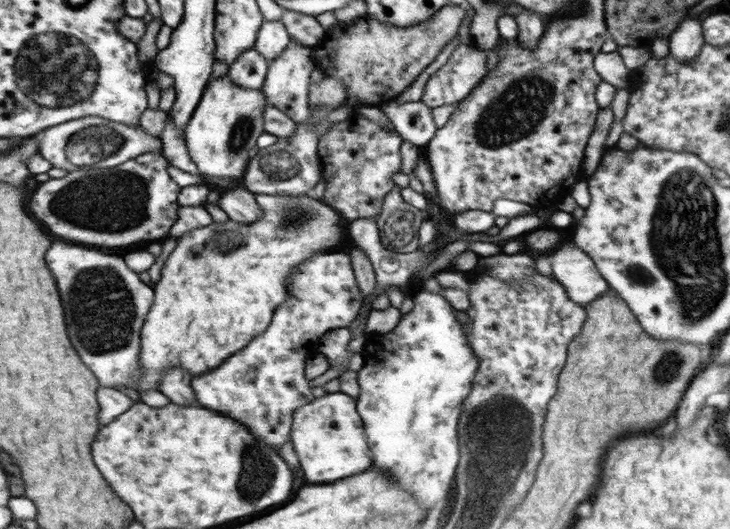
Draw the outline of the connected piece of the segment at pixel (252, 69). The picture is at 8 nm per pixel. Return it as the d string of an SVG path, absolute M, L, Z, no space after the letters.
M256 47L244 52L229 66L227 76L234 85L246 90L261 90L269 73L269 64Z

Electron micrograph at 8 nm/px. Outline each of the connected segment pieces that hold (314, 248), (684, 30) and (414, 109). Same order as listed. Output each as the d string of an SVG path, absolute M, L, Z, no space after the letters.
M260 193L255 194L255 199L258 205L260 205L261 218L254 223L242 224L233 222L231 219L222 222L222 224L212 224L212 226L206 226L206 228L200 228L200 230L194 230L190 234L186 234L184 238L179 239L178 246L174 250L174 254L170 256L166 268L164 268L164 274L162 274L159 282L154 285L157 289L157 303L154 305L150 315L148 315L148 321L143 330L142 335L142 377L140 377L140 385L138 385L137 392L140 394L140 401L142 392L148 392L148 390L160 390L160 384L166 376L166 372L174 370L174 368L184 368L188 372L194 372L194 376L202 376L206 372L212 372L224 363L227 358L230 358L234 352L238 352L238 349L244 348L252 339L262 334L266 327L272 321L272 315L274 315L274 309L280 306L280 304L286 301L286 278L290 274L290 270L294 266L298 266L300 262L304 262L308 256L314 256L318 252L326 252L328 248L334 248L338 246L338 242L342 240L344 236L344 226L342 226L342 220L340 220L340 214L334 208L330 208L328 204L322 204L318 202L318 198L311 196L270 196L268 194Z
M686 16L678 30L670 35L669 52L678 62L692 62L704 46L702 21L698 16Z
M390 100L375 106L388 116L402 140L409 140L421 149L427 146L438 129L434 123L432 107L426 106L421 100L402 104Z

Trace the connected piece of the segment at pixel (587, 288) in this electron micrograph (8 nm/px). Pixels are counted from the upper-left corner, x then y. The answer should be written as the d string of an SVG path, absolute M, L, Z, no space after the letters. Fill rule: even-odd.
M564 238L564 242L556 248L551 267L553 276L565 286L570 300L582 304L582 307L600 298L609 288L592 258L580 250L571 238Z

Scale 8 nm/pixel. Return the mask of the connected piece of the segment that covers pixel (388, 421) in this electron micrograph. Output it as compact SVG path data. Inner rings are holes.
M420 290L413 295L413 308L404 314L396 328L384 333L366 333L363 348L364 365L357 372L360 395L357 410L366 416L366 428L370 428L370 444L374 444L374 466L392 472L406 488L418 492L424 508L442 508L450 500L456 484L456 468L460 466L458 422L462 414L462 402L472 390L474 374L480 361L474 353L462 323L456 320L456 311L443 292Z

